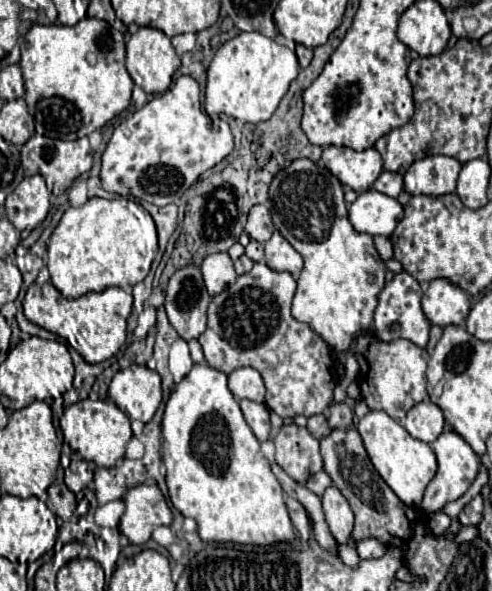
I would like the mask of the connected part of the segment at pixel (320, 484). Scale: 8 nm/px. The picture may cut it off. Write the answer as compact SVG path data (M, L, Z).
M322 470L322 472L314 474L314 476L310 476L310 480L306 482L306 488L312 490L312 492L316 492L316 494L320 496L320 494L324 492L324 488L328 488L328 484L332 484L332 480L330 480L330 476Z

